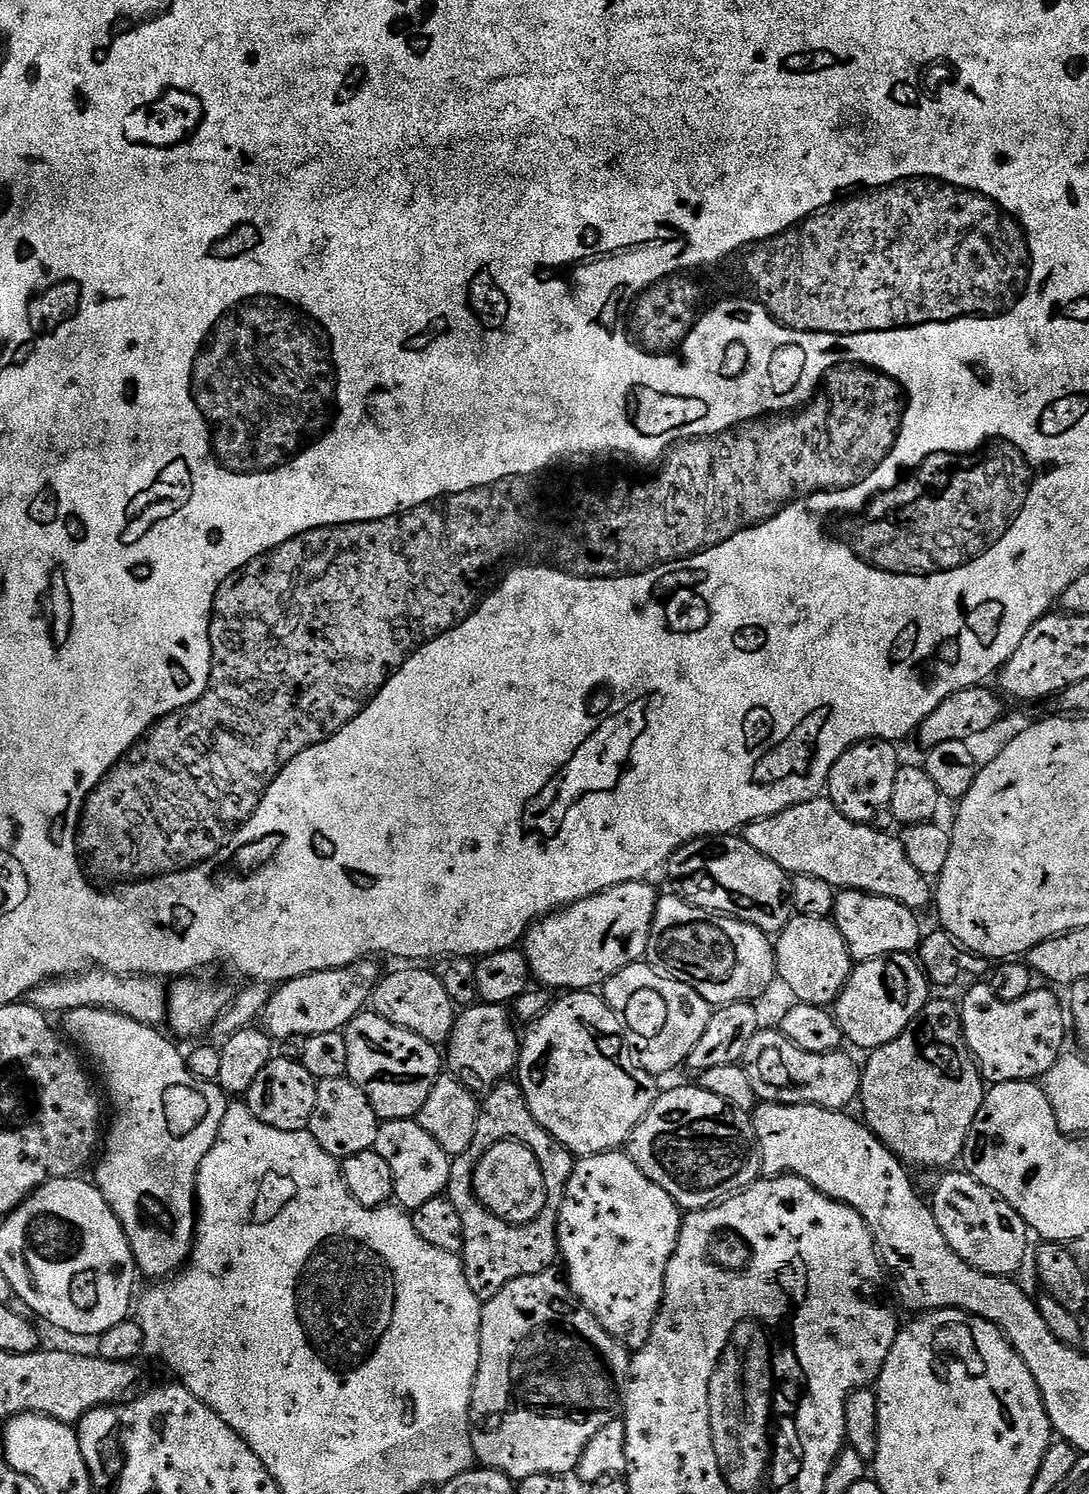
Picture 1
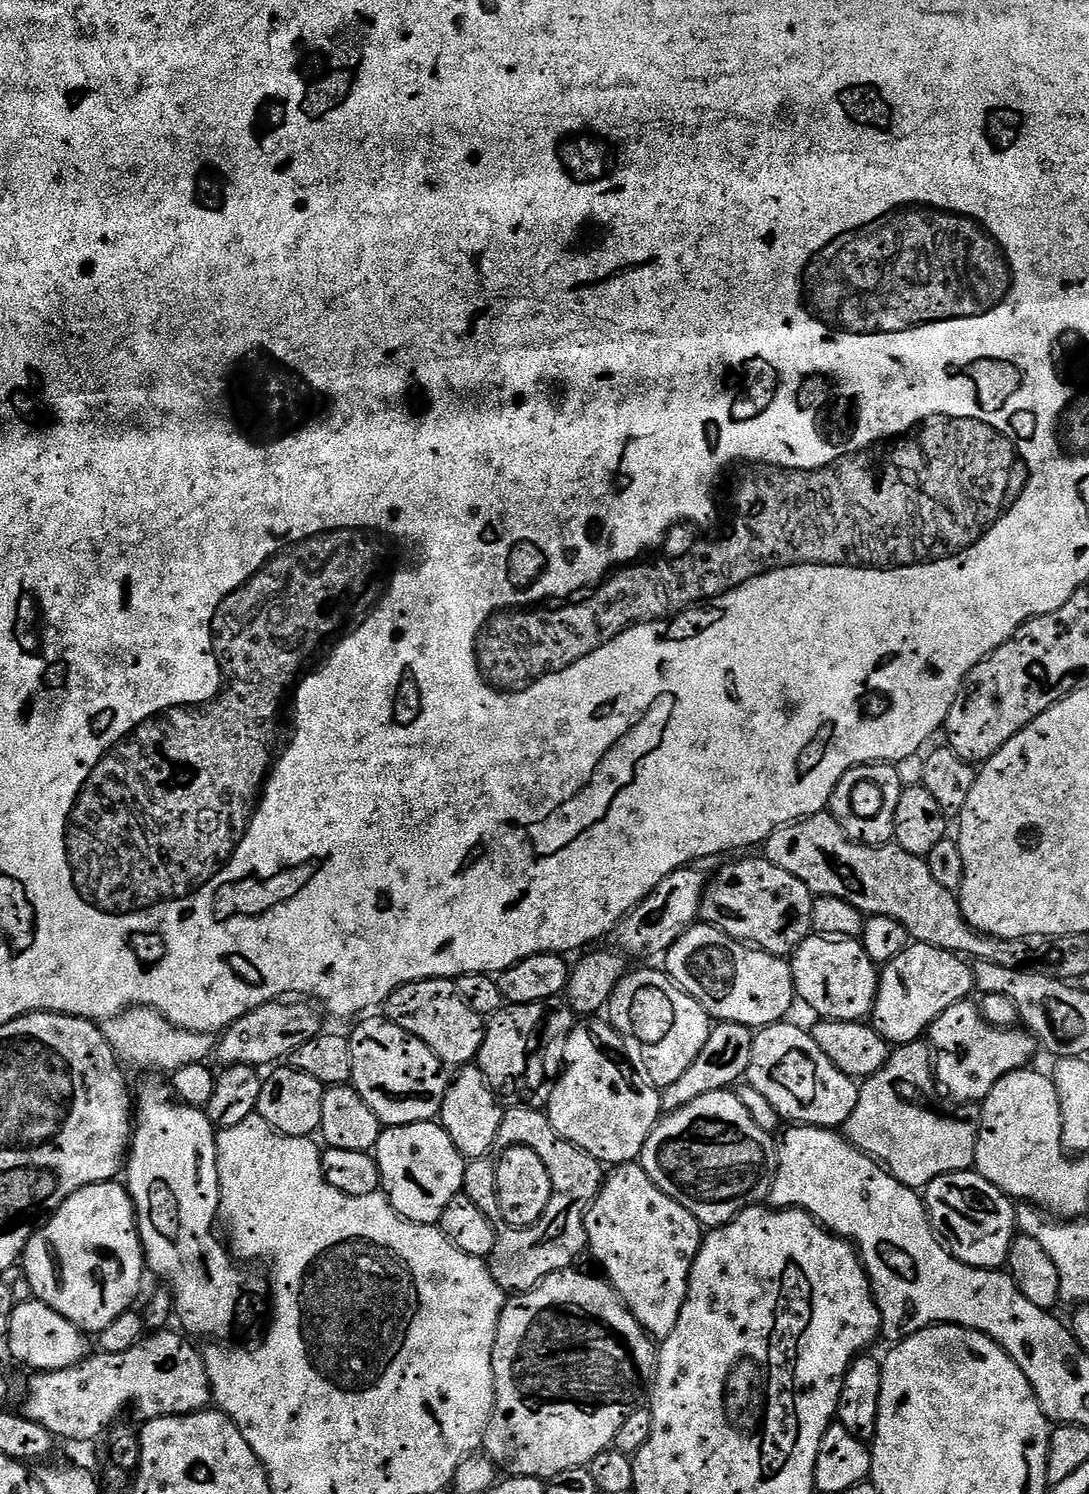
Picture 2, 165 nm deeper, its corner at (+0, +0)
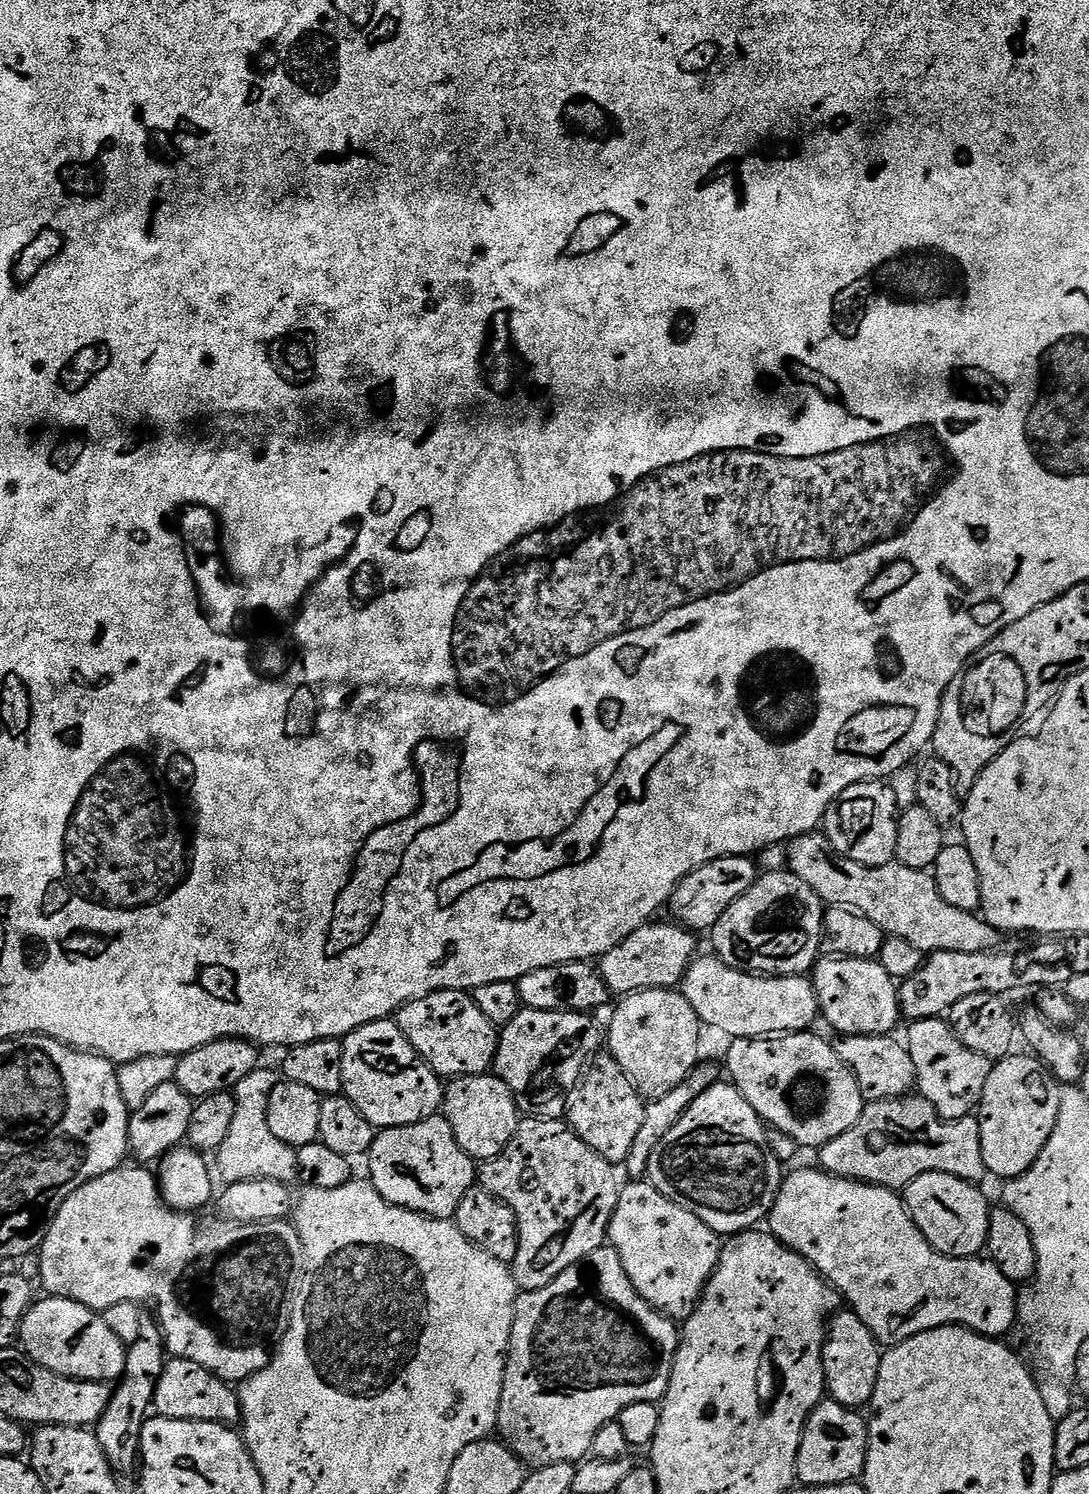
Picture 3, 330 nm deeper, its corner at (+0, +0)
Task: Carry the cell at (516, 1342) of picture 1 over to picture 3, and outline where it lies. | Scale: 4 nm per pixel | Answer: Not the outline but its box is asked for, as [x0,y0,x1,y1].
[496,1246,681,1470]

